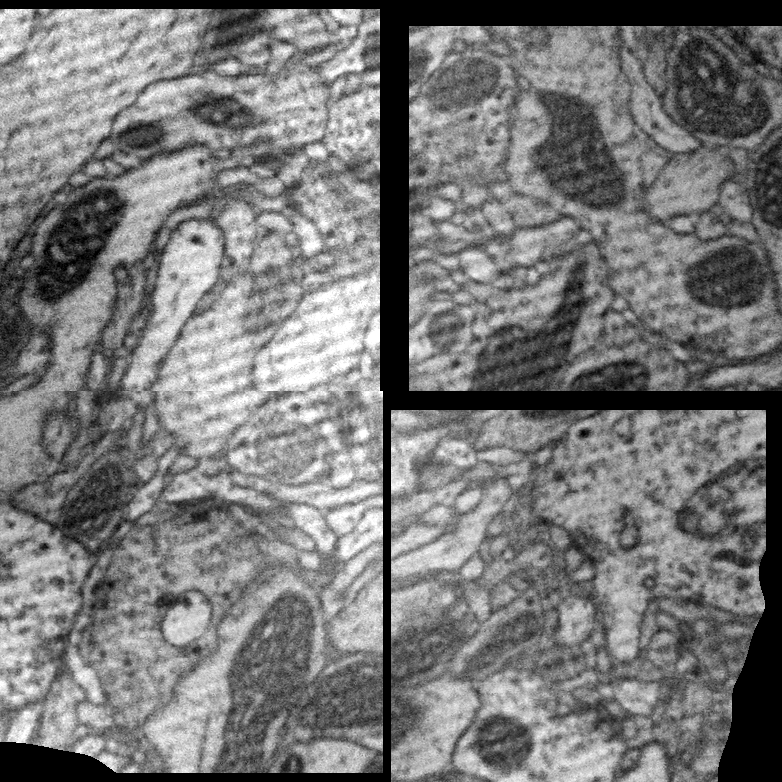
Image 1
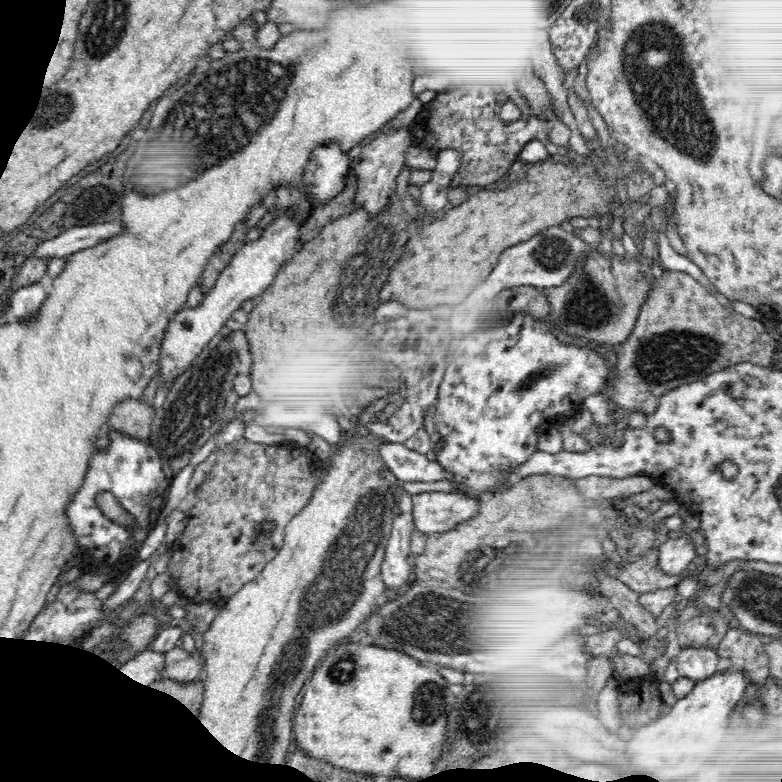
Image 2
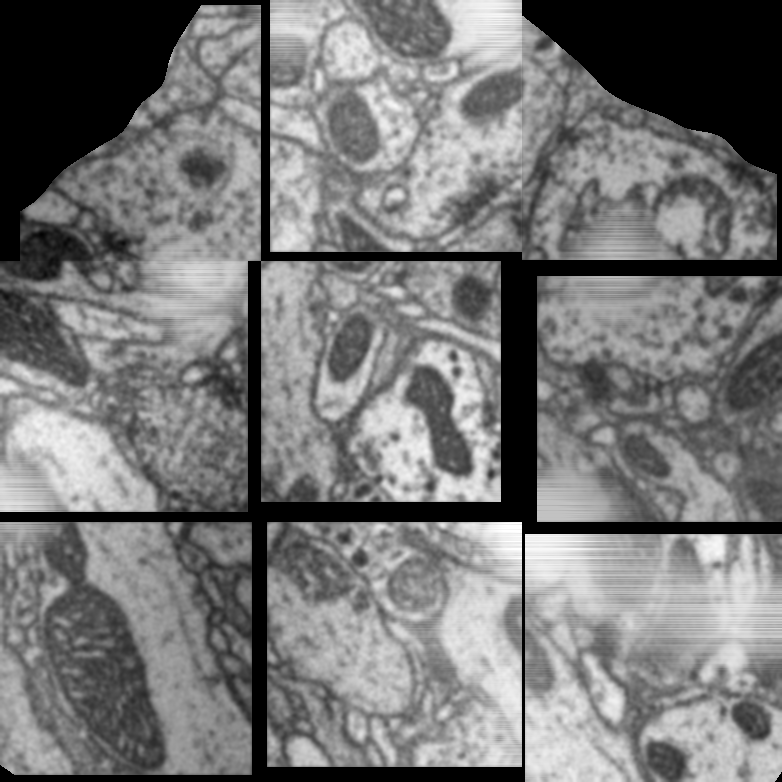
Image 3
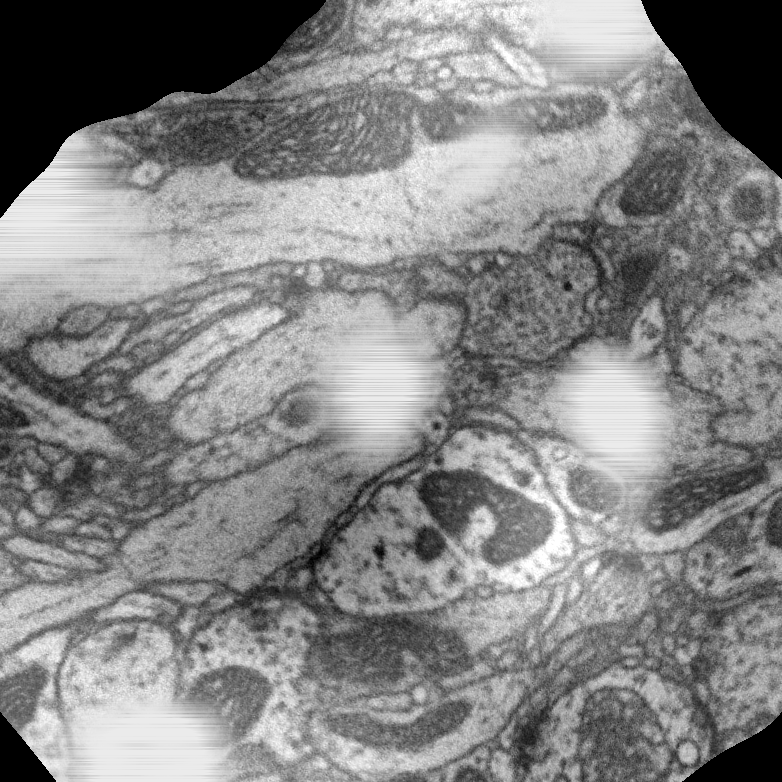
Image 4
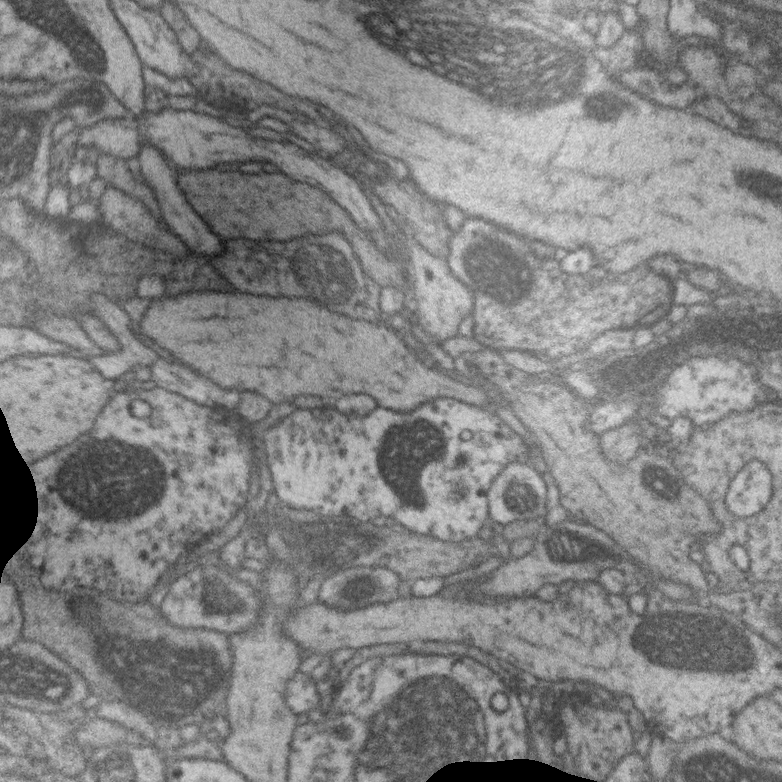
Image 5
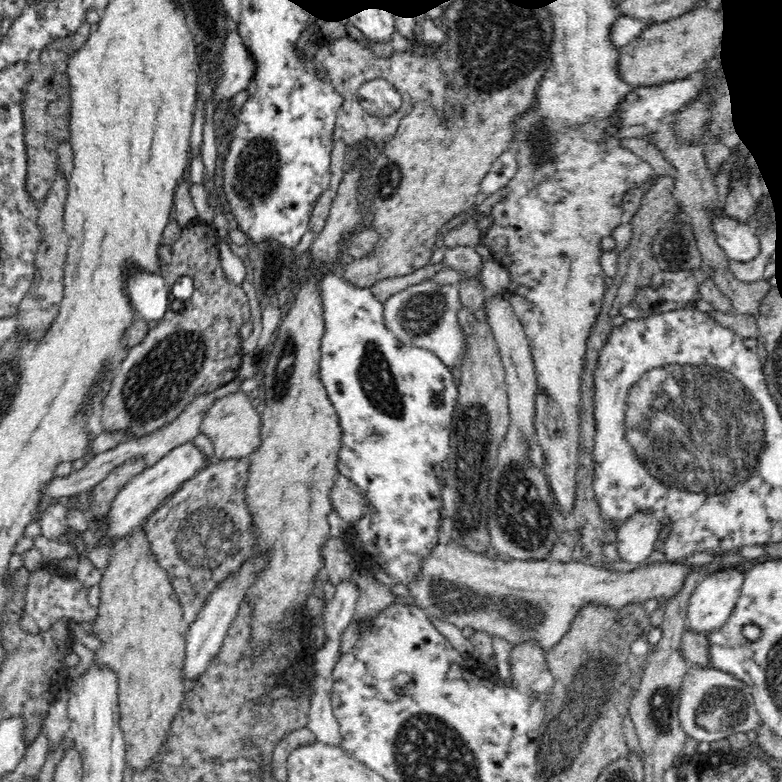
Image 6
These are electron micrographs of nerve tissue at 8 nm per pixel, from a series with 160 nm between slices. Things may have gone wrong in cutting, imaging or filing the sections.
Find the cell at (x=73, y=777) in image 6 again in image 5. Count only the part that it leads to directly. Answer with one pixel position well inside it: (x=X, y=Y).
(x=6, y=149)

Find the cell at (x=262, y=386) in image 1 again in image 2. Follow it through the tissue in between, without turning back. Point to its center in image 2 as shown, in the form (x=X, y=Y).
(x=445, y=261)

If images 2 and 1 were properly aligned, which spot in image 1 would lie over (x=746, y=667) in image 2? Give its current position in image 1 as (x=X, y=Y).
(x=687, y=704)

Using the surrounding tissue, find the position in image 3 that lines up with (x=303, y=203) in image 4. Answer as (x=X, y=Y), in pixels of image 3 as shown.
(x=177, y=703)

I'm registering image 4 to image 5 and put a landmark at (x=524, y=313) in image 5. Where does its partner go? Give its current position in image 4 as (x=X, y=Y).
(x=495, y=315)

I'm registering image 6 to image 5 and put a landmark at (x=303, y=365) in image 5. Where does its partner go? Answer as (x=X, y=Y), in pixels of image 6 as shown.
(x=303, y=560)

